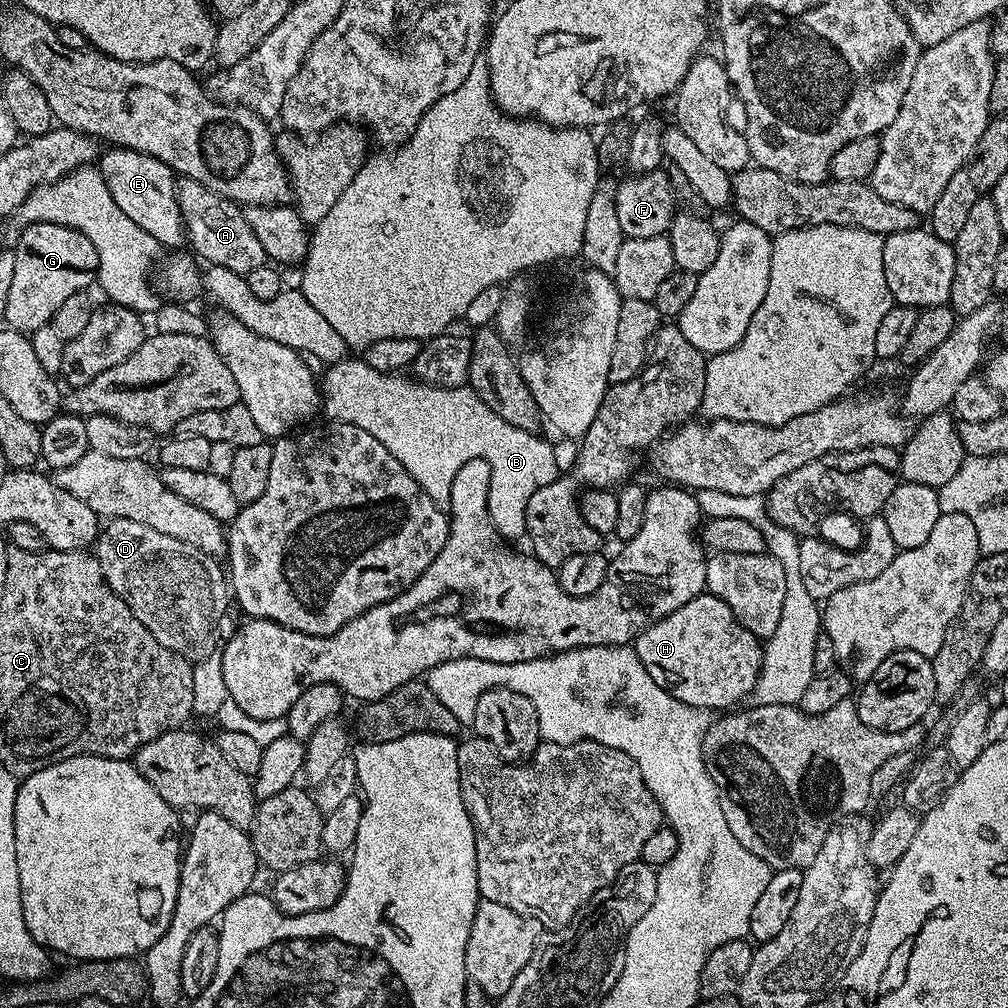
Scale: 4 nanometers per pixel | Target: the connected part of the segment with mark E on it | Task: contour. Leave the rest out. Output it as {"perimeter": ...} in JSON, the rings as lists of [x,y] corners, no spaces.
{"perimeter":[[[112,146],[107,150],[109,152],[105,156],[103,153],[99,157],[98,170],[106,182],[106,190],[110,190],[110,198],[114,198],[114,202],[118,202],[119,208],[122,209],[122,214],[126,214],[126,218],[131,218],[136,225],[142,226],[142,230],[146,230],[146,234],[150,234],[150,238],[154,238],[157,245],[164,247],[165,244],[168,248],[176,248],[180,243],[183,242],[184,244],[186,233],[183,216],[179,210],[178,180],[171,166],[158,158],[147,156],[144,152],[136,152],[132,148]]]}

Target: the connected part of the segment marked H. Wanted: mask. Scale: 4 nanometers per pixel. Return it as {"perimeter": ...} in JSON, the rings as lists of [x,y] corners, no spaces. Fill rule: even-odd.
{"perimeter":[[[707,594],[695,596],[686,602],[686,606],[678,606],[674,614],[666,614],[666,618],[654,621],[636,637],[634,647],[642,666],[646,666],[646,674],[650,674],[660,688],[665,688],[671,696],[690,706],[709,710],[732,710],[747,701],[760,677],[764,657],[761,637],[750,634],[750,630],[734,618],[726,602]]]}

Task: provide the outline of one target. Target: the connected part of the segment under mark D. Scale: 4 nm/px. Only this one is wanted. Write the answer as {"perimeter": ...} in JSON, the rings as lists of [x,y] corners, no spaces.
{"perimeter":[[[112,518],[103,525],[100,535],[96,538],[94,555],[102,566],[102,574],[110,586],[110,590],[114,590],[114,594],[118,594],[128,603],[134,618],[138,618],[138,622],[142,622],[142,626],[146,626],[146,630],[150,630],[150,634],[154,634],[154,638],[158,638],[158,642],[162,642],[162,646],[182,654],[187,660],[193,662],[204,660],[212,651],[214,651],[213,653],[217,651],[216,635],[220,632],[220,623],[224,620],[224,611],[228,608],[228,600],[230,604],[230,584],[226,579],[225,569],[221,565],[220,568],[216,565],[219,563],[203,556],[194,546],[190,546],[186,542],[178,542],[178,538],[170,538],[170,534],[158,534],[158,530],[153,530],[151,526],[142,526],[142,522],[130,522],[130,518]]]}

